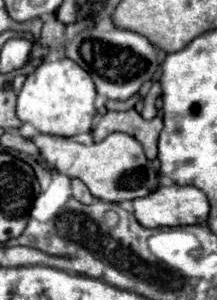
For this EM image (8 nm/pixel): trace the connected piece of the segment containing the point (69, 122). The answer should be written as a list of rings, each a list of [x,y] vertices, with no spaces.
[[[68,57],[56,61],[42,61],[26,77],[18,93],[16,115],[22,123],[30,123],[40,133],[72,137],[90,131],[92,119],[96,115],[94,99],[96,99],[96,87],[86,69],[80,69],[80,65],[76,65]]]

